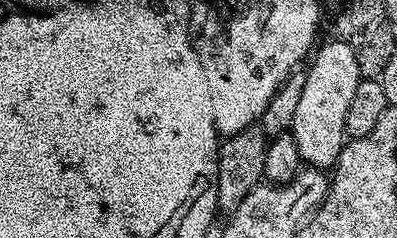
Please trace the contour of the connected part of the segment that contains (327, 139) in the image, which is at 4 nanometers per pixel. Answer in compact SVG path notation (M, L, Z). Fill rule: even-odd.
M339 39L325 44L323 48L320 46L314 52L310 60L311 67L306 68L305 89L301 92L297 113L293 113L293 125L289 133L295 138L300 160L308 167L334 168L347 133L345 112L360 81L356 48Z

